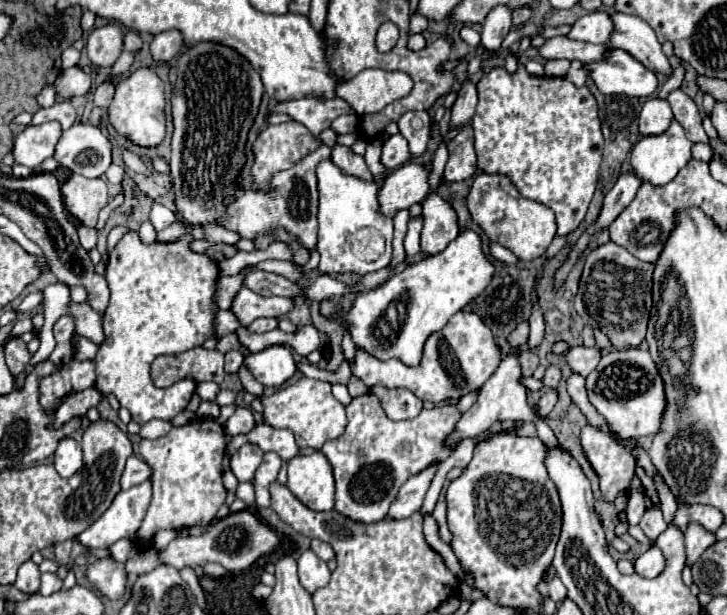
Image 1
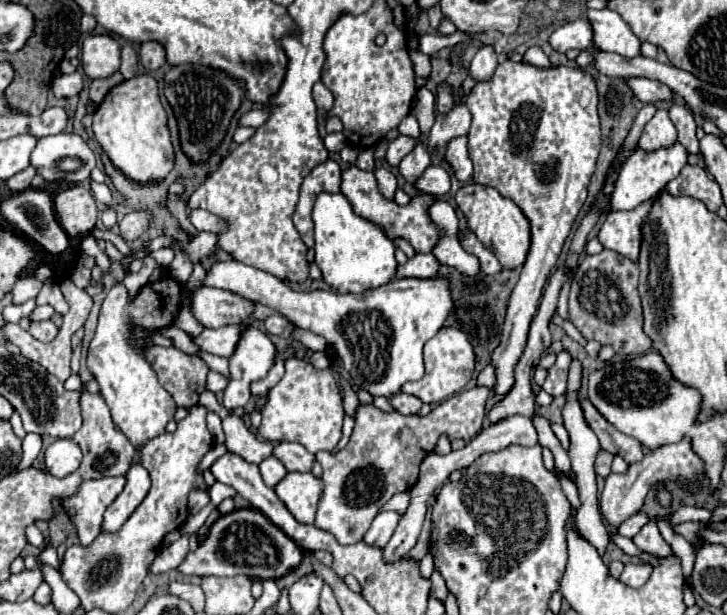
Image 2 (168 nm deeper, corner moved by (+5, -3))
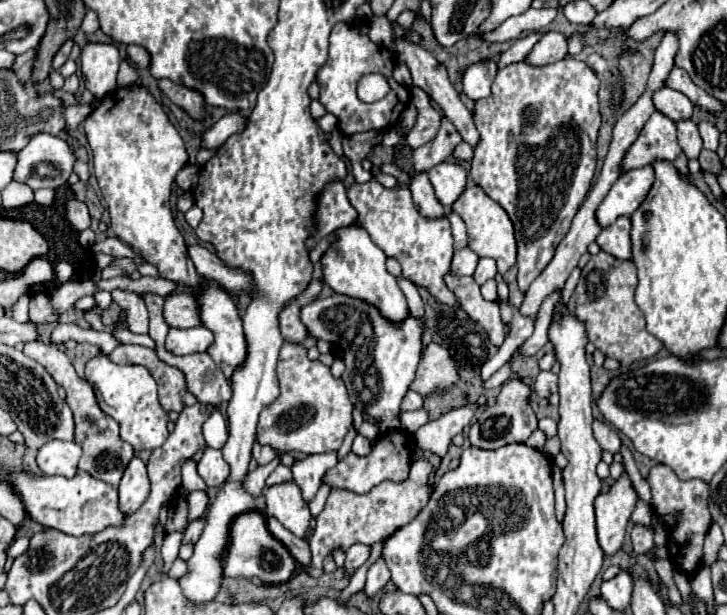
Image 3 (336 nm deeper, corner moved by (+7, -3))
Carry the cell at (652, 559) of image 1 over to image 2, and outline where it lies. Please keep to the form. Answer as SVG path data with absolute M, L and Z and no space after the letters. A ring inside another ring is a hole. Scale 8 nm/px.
M638 562L638 564L626 564L624 572L620 576L620 580L632 588L640 588L644 586L644 582L648 582L652 574L652 564L648 562Z

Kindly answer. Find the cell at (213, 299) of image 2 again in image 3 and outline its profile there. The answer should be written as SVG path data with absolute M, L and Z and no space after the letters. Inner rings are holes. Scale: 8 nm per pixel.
M188 292L170 294L164 298L164 320L172 328L192 328L200 324L196 298Z

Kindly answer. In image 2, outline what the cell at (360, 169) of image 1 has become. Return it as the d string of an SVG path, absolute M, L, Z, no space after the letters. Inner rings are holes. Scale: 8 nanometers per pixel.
M350 166L346 170L342 170L342 184L340 184L340 192L350 200L352 208L356 214L360 214L366 220L372 220L376 224L380 224L386 234L394 240L396 236L406 238L416 252L430 252L436 238L438 238L438 228L432 224L430 216L428 216L428 206L432 204L434 196L430 194L418 194L412 198L412 202L408 206L398 206L396 202L386 200L376 186L376 178L372 172L360 170L358 166Z

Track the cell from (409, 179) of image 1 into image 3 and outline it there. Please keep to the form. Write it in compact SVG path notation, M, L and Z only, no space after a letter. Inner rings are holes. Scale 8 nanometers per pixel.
M446 160L434 166L428 170L428 178L436 190L436 198L446 208L450 208L466 188L466 170L456 160Z

